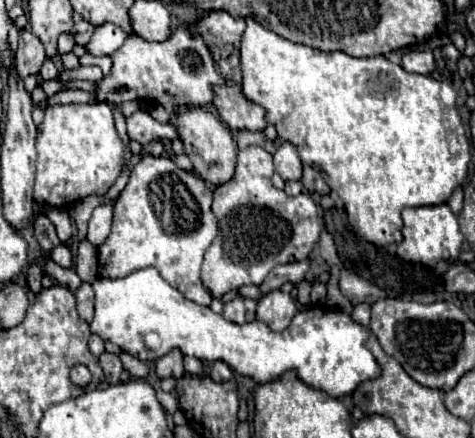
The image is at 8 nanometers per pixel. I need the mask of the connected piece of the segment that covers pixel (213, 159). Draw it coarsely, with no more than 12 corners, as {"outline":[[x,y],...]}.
{"outline":[[206,107],[176,113],[194,171],[212,185],[234,175],[238,147]]}

